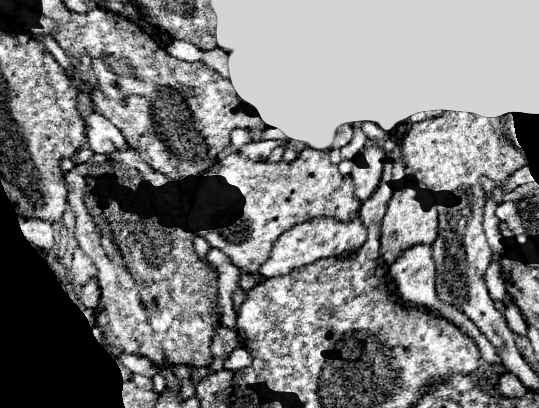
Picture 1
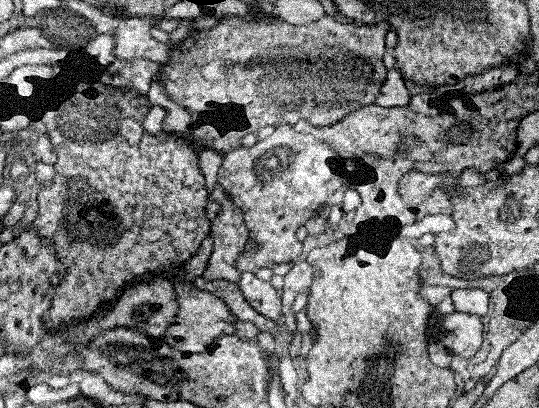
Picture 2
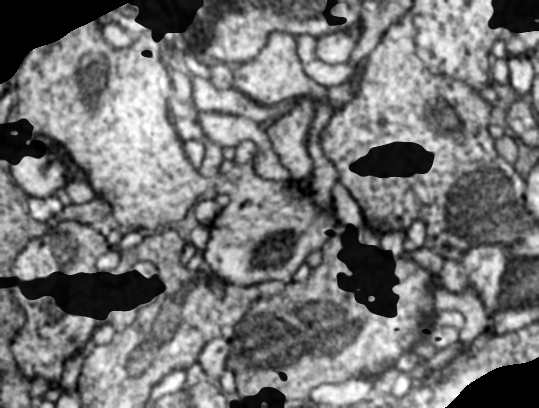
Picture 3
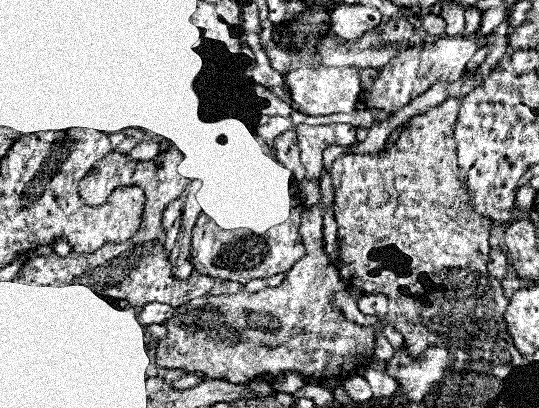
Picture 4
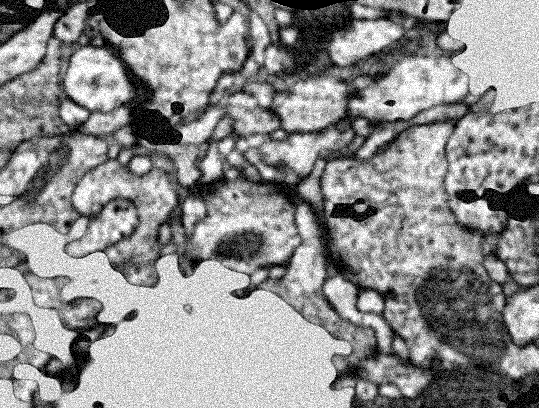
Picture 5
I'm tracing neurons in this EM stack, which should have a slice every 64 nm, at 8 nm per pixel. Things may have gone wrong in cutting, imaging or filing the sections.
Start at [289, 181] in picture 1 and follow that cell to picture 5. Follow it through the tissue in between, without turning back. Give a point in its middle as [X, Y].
[252, 221]

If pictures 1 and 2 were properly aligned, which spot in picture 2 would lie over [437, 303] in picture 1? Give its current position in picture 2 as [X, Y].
[105, 318]

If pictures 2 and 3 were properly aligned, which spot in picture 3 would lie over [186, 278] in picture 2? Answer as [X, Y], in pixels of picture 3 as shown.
[317, 99]

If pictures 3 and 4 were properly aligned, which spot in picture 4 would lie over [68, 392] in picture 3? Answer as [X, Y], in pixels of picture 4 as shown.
[8, 276]

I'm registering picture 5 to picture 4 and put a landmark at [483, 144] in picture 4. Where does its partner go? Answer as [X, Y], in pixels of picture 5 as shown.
[476, 156]

